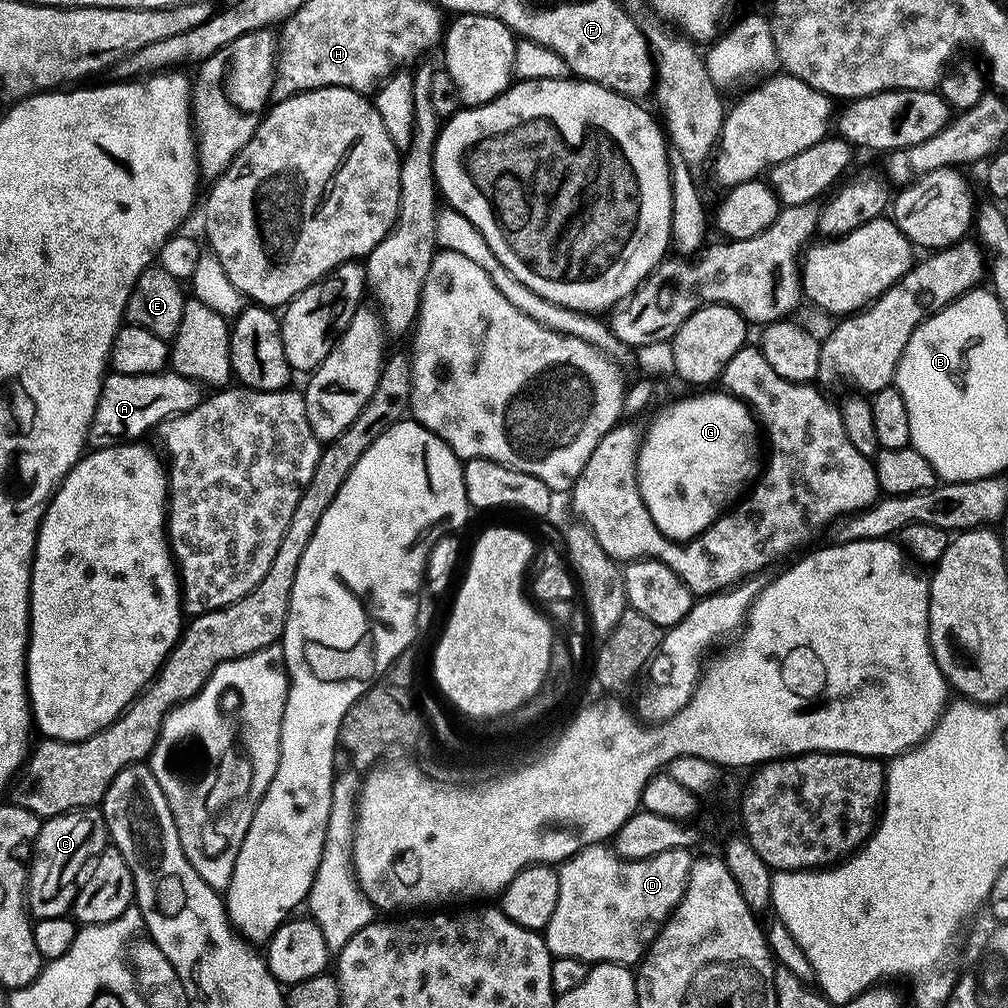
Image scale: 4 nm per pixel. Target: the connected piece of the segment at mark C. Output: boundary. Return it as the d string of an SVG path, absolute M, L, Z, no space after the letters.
M99 811L67 812L65 816L55 816L47 821L40 831L40 840L30 864L26 897L29 913L37 921L68 916L76 903L82 870L102 855L109 844L108 825Z

